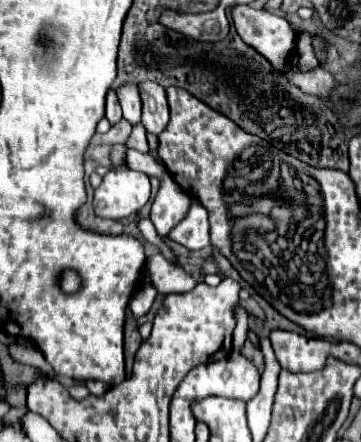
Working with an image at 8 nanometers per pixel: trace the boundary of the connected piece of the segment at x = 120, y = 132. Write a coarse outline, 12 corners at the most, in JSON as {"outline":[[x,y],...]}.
{"outline":[[115,124],[107,134],[95,136],[89,146],[125,144],[131,124]]}

